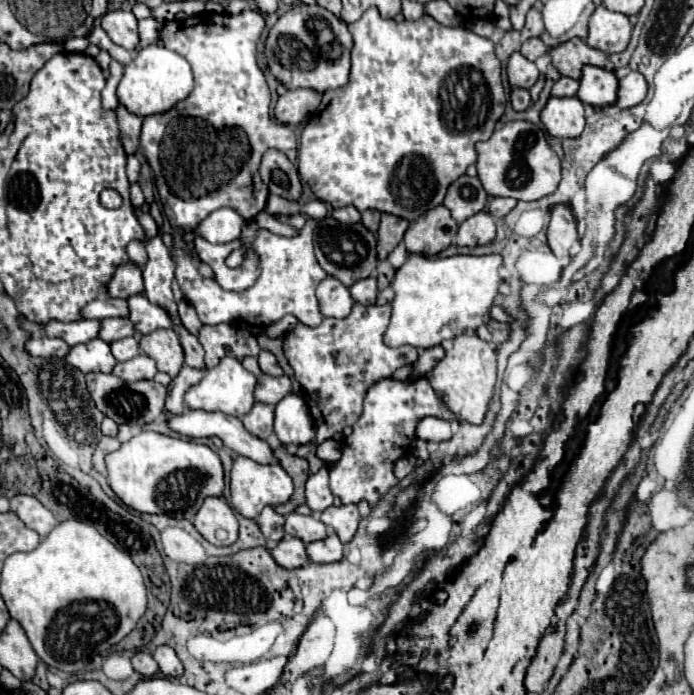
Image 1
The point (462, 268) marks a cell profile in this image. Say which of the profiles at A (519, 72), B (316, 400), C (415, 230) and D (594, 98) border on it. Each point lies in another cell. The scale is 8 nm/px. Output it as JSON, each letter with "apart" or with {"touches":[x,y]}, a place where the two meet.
{"A":"apart","B":{"touches":[386,331]},"C":{"touches":[422,255]},"D":"apart"}

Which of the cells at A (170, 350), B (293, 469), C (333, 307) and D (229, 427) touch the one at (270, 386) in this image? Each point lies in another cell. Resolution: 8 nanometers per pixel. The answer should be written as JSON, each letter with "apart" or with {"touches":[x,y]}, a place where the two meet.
{"A":"apart","B":"apart","C":"apart","D":"apart"}

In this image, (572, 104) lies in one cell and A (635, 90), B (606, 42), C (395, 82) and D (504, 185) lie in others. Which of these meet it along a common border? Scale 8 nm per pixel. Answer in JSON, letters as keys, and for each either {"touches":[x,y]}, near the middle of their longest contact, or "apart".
{"A":"apart","B":"apart","C":"apart","D":{"touches":[545,130]}}

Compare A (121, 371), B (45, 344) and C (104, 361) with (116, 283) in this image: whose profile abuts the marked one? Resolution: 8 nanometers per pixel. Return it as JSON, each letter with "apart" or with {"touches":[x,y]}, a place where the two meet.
{"A":"apart","B":"apart","C":"apart"}

